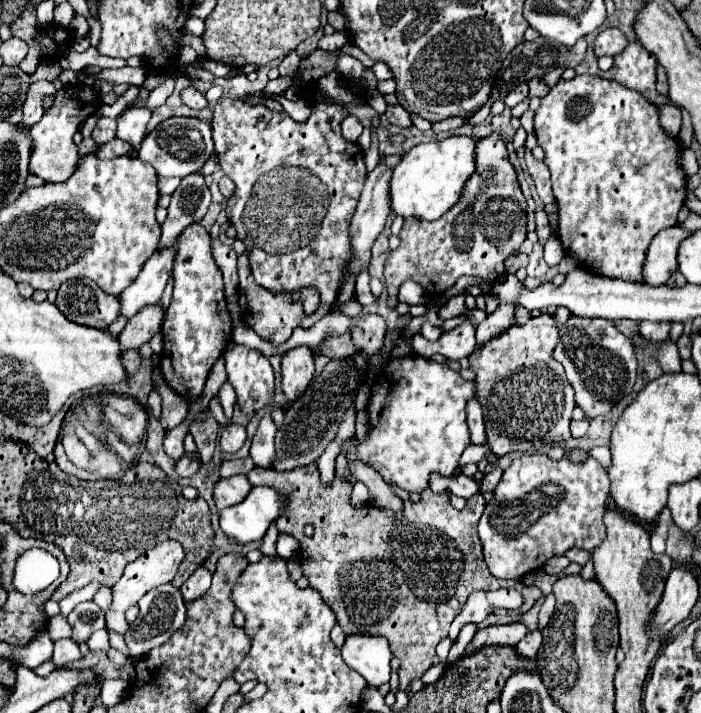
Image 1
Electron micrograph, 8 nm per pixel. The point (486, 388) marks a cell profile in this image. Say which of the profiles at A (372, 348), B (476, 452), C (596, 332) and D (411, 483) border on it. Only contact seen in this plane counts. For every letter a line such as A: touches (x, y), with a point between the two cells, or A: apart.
A: apart
B: touches (491, 450)
C: touches (563, 367)
D: touches (474, 388)

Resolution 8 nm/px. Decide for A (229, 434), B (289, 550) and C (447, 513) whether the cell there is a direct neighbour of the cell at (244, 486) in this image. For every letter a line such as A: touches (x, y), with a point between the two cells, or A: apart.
A: apart
B: apart
C: touches (249, 481)

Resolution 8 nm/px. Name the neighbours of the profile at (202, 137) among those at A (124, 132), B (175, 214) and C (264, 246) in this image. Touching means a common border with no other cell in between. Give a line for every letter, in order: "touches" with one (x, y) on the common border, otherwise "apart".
A: touches (141, 142)
B: touches (189, 174)
C: touches (212, 136)

